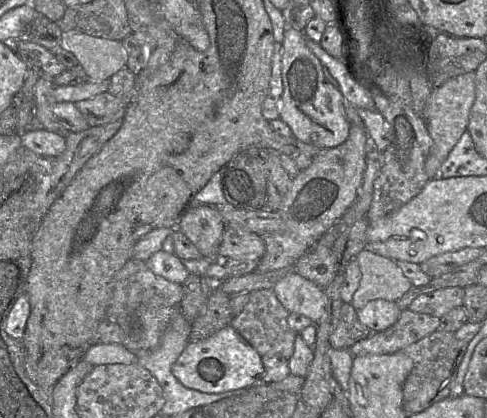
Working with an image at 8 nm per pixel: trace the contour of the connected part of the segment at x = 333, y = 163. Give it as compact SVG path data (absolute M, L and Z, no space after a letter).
M351 126L349 137L344 143L334 148L321 149L306 170L291 178L290 188L277 210L281 218L281 229L261 236L266 250L255 273L293 266L343 217L354 203L363 180L367 139L364 126Z

